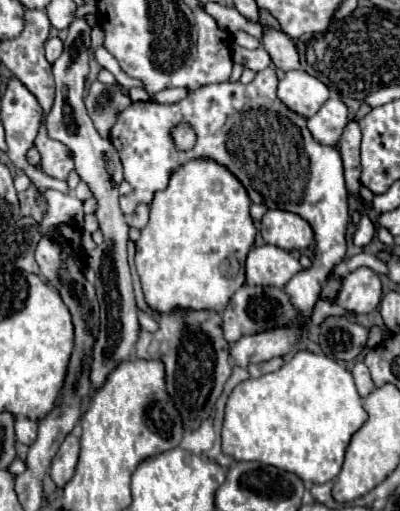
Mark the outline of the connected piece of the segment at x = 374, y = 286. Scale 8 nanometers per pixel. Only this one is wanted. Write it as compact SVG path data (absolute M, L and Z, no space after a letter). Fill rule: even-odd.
M360 267L348 277L344 277L344 285L336 297L336 303L344 309L354 311L356 315L362 315L378 307L380 295L382 295L382 283L378 287L376 271L368 267Z

